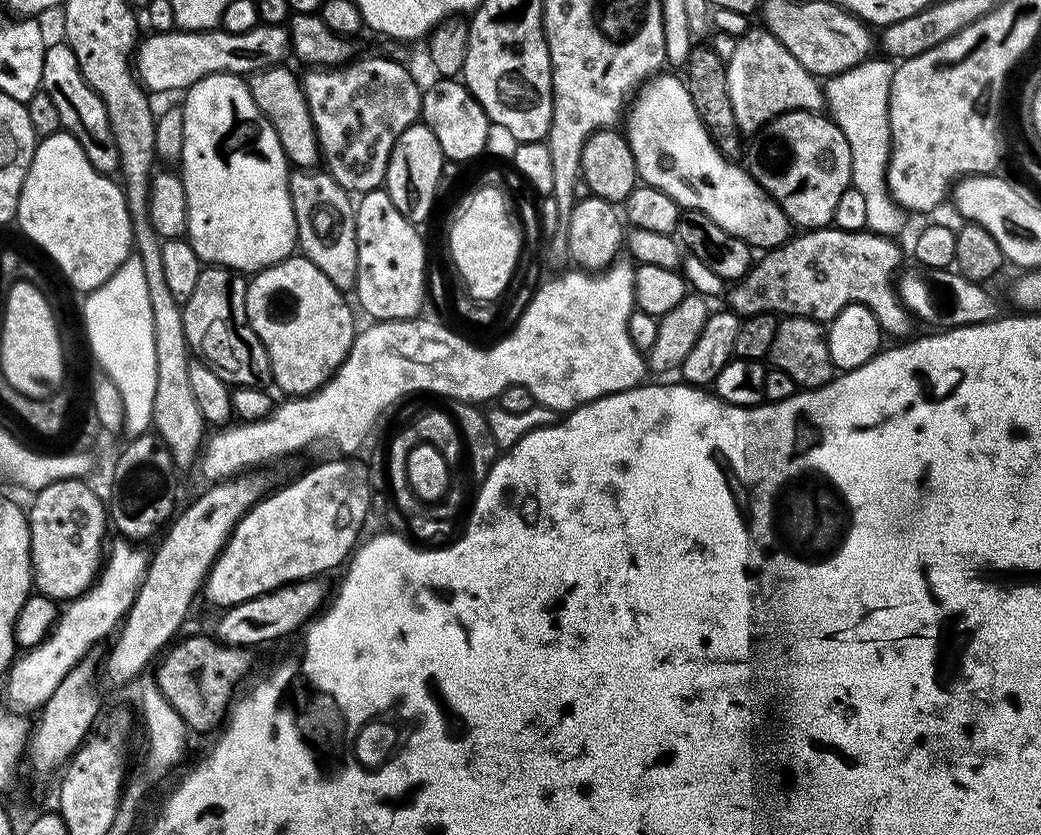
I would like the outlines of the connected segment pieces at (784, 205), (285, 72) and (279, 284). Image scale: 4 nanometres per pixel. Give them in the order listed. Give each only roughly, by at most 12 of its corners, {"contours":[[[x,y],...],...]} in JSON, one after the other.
{"contours":[[[783,112],[746,167],[793,225],[832,224],[852,183],[835,120]],[[260,68],[246,83],[297,169],[322,160],[299,75]],[[302,254],[244,295],[271,383],[315,392],[348,356],[353,305]]]}

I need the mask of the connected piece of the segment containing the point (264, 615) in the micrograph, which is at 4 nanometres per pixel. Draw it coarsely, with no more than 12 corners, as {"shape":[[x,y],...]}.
{"shape":[[313,576],[225,609],[215,639],[236,647],[305,625],[326,598]]}

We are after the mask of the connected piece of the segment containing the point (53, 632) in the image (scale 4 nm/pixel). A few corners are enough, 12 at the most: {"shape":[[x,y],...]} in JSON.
{"shape":[[111,541],[95,583],[13,659],[6,700],[44,705],[123,621],[149,553]]}

